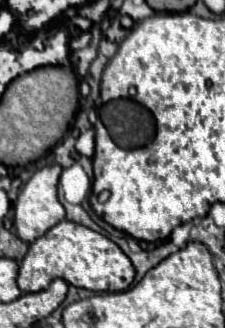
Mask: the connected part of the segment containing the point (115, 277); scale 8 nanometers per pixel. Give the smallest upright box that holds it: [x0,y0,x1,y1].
[18,220,134,292]

